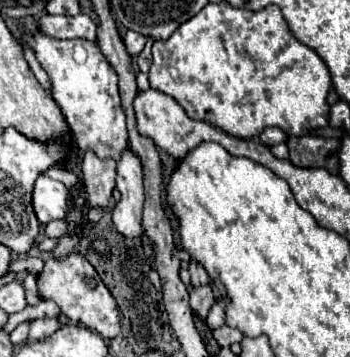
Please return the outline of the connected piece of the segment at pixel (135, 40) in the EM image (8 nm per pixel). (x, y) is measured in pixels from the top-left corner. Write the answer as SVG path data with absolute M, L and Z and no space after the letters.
M127 32L125 38L123 38L123 42L125 42L125 46L127 46L127 52L129 52L131 56L137 56L137 54L143 50L143 46L145 46L145 36L141 36L141 34L137 34L137 32Z

